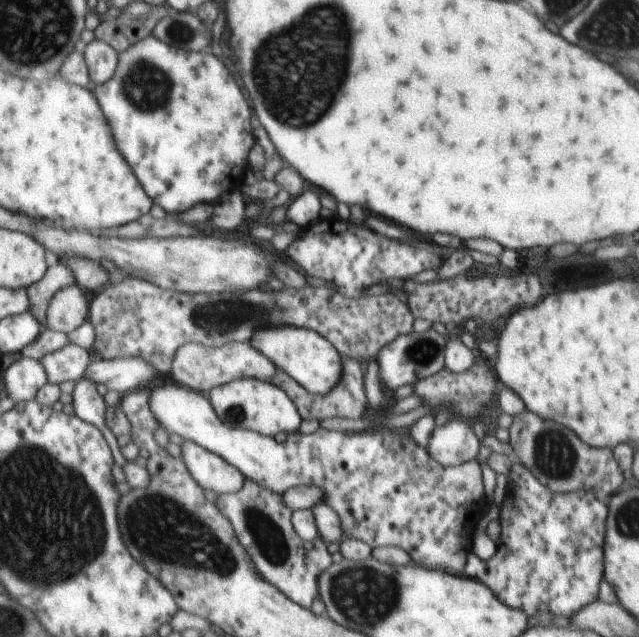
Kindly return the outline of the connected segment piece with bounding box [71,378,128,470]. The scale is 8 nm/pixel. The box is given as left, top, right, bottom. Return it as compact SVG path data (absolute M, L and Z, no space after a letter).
M82 378L77 382L71 395L74 415L100 429L111 448L114 464L118 469L123 470L123 466L128 461L124 459L116 442L117 436L106 426L105 412L107 407L104 404L103 396L97 392L96 385L88 379Z

